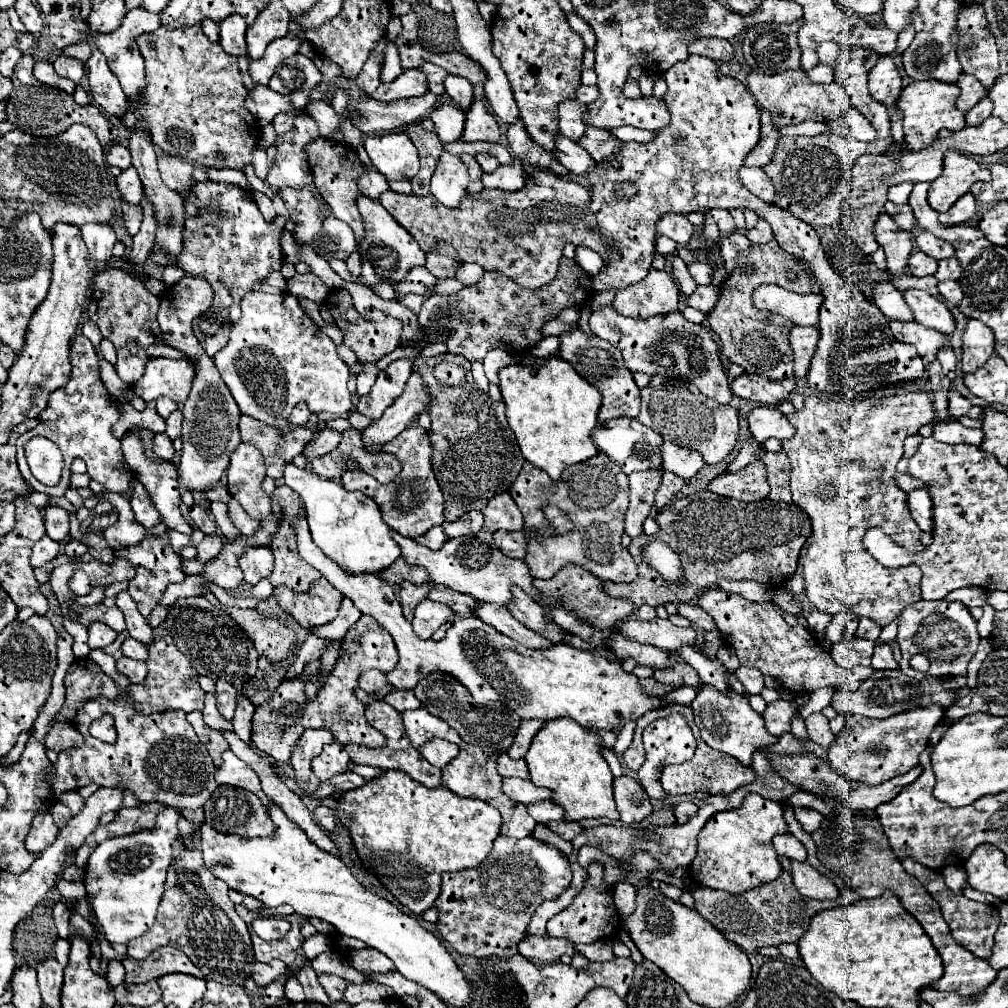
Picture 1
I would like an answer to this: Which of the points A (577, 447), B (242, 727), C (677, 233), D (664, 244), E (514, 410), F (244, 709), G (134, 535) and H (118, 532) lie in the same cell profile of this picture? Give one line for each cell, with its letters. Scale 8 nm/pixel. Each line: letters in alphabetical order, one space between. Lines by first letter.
A E
B F
C
D
G H

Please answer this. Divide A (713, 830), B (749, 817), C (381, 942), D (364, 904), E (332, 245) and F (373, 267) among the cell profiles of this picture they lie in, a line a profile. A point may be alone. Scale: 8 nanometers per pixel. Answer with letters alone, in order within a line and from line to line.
A B
C D
E
F

